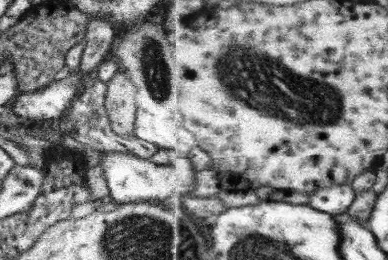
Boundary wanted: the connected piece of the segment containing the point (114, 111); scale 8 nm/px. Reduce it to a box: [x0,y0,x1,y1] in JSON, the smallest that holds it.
[104,69,136,135]

